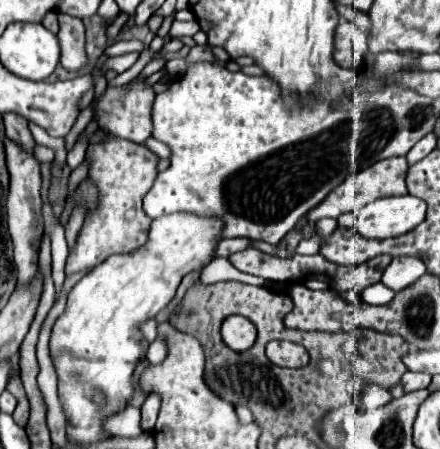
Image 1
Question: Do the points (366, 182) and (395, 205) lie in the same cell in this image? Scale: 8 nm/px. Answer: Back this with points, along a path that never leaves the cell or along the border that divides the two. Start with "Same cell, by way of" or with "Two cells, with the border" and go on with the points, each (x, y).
Two cells, with the border (358, 210), (376, 200), (390, 196), (405, 196), (407, 193)

